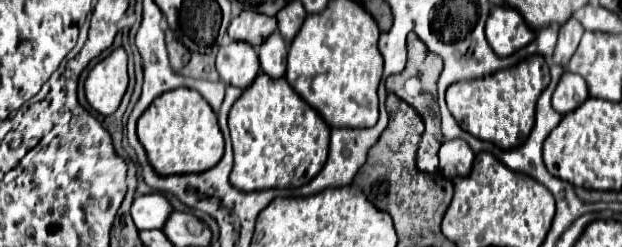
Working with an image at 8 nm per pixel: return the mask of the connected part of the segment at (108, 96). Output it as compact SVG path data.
M115 48L107 58L97 62L85 80L85 96L91 108L109 116L113 114L127 90L127 52Z

